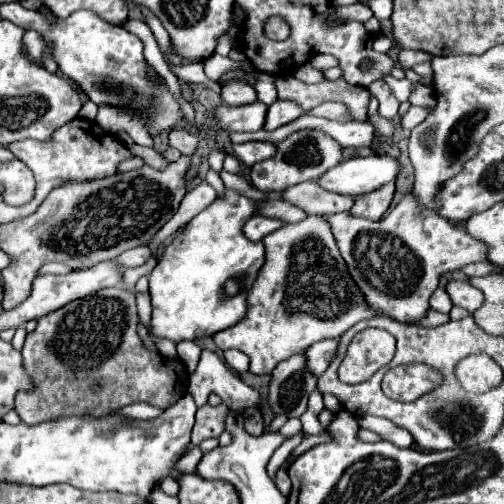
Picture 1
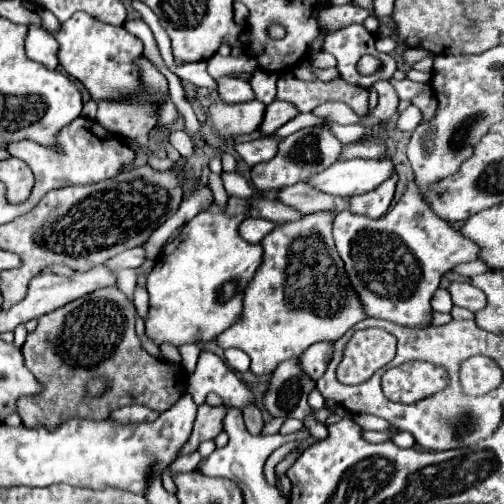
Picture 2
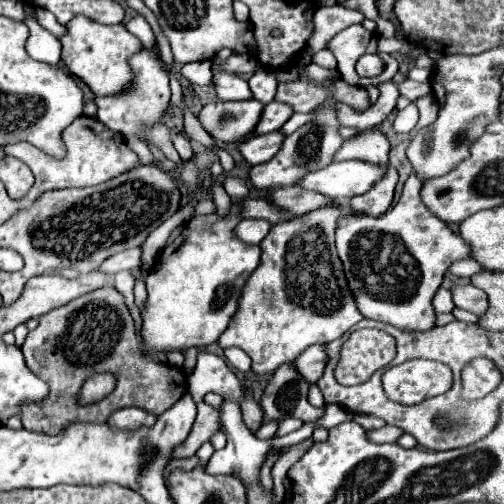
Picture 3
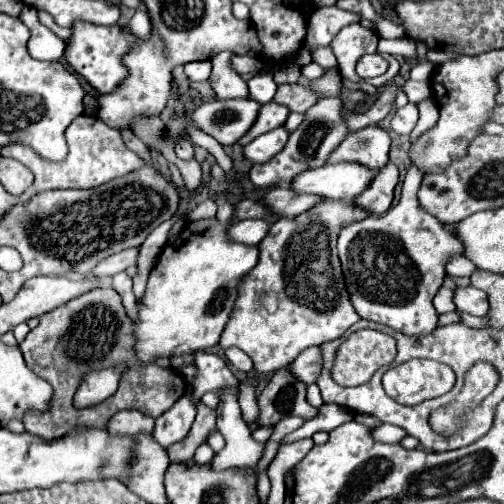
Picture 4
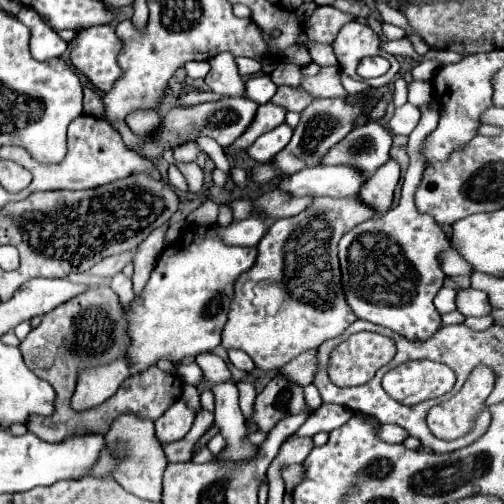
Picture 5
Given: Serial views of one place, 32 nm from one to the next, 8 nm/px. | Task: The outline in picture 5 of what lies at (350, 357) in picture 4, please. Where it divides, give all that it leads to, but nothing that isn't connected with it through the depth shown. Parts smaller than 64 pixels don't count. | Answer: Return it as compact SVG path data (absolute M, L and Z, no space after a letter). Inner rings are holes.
M356 332L344 340L330 358L330 380L338 386L360 386L368 382L378 368L386 366L396 354L388 336L376 332Z

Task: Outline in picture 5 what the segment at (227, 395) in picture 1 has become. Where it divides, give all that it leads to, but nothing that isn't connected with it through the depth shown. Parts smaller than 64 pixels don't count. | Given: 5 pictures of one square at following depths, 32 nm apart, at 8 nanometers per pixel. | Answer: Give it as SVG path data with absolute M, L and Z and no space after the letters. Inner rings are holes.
M212 352L196 356L196 364L200 366L200 370L204 374L204 380L200 382L198 392L204 392L204 390L208 390L208 388L212 388L212 386L216 386L220 382L232 380L232 374L230 374L226 362L220 356L212 354Z

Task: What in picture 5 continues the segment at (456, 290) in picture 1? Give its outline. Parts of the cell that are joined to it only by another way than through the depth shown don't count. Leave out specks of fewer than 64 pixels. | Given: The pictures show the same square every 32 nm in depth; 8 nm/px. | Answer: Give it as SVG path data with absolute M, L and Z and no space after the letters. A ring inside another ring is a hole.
M462 288L456 294L456 306L466 316L488 316L490 302L482 290L476 288Z

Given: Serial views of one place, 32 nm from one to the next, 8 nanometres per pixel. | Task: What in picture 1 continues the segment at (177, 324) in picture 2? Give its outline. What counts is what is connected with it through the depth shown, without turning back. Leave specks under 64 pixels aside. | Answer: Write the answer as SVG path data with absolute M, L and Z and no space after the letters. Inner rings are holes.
M226 188L224 194L196 218L192 218L166 248L150 274L152 330L172 342L212 336L246 316L248 290L264 266L264 244L250 242L242 226L258 212L248 196ZM230 284L230 292L226 286Z

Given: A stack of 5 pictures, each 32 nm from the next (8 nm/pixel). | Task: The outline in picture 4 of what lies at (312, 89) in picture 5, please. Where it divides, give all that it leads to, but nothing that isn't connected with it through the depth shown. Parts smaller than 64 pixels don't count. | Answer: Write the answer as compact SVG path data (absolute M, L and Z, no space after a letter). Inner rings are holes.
M332 68L332 70L326 70L326 74L322 76L322 78L318 78L318 80L310 80L310 82L306 82L312 90L316 90L316 92L320 92L320 94L324 94L324 96L338 96L338 92L340 92L340 74L338 74L338 70L336 68Z

